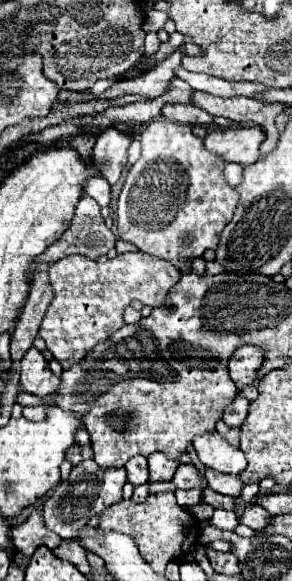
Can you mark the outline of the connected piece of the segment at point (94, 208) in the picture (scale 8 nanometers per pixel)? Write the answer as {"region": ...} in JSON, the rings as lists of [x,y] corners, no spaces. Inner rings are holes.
{"region":[[[84,195],[82,201],[76,205],[76,213],[72,225],[64,231],[64,235],[52,243],[36,261],[32,263],[30,277],[34,275],[36,265],[40,263],[54,263],[68,255],[86,255],[86,257],[100,257],[106,255],[116,243],[114,233],[106,227],[104,217],[100,215],[100,205]]]}

